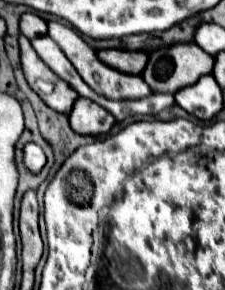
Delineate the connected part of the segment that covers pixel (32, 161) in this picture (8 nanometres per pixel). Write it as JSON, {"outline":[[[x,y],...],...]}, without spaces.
{"outline":[[[34,142],[26,144],[26,146],[24,146],[24,166],[26,166],[30,172],[38,174],[38,172],[44,168],[44,164],[46,164],[46,156],[44,156],[42,148],[40,148],[38,144],[34,144]]]}

